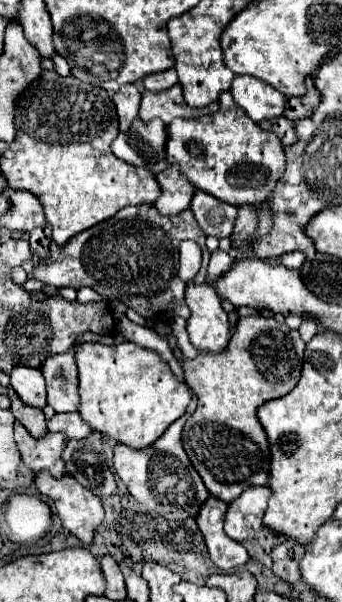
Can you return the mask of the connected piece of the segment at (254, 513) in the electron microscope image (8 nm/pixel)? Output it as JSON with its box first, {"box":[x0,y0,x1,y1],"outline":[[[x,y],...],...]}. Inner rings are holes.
{"box":[225,487,277,567],"outline":[[[249,487],[229,505],[225,513],[225,533],[245,545],[249,557],[265,567],[271,567],[271,549],[277,537],[261,523],[269,495],[269,487]]]}

